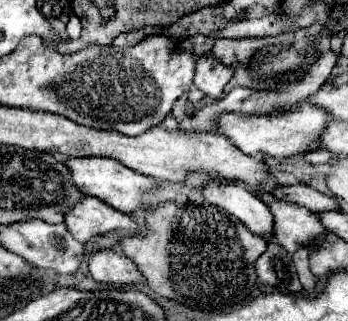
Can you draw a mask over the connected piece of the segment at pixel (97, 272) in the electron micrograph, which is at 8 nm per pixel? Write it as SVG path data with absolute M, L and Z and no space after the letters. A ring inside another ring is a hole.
M94 250L90 254L90 274L96 282L112 286L146 282L136 264L116 250Z

